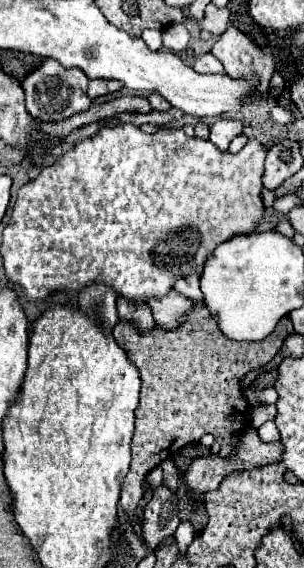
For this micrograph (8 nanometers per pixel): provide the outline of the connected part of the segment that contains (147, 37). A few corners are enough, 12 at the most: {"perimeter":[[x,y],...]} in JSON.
{"perimeter":[[146,30],[142,40],[150,50],[162,48],[162,32]]}

